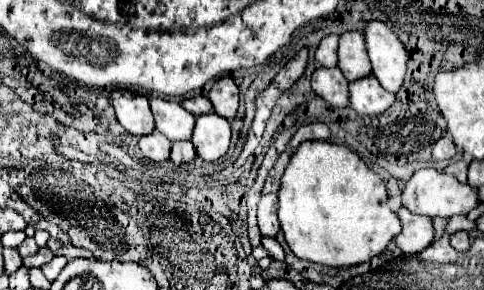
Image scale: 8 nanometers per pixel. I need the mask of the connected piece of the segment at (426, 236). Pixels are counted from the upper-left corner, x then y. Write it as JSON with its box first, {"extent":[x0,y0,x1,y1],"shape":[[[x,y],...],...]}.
{"extent":[397,207,435,255],"shape":[[[401,207],[397,211],[403,231],[401,235],[397,235],[397,247],[407,253],[407,255],[415,255],[421,253],[423,249],[427,249],[433,239],[435,239],[435,229],[433,229],[433,219],[429,217],[421,217],[421,215],[413,215],[411,211],[405,211],[405,207]]]}

